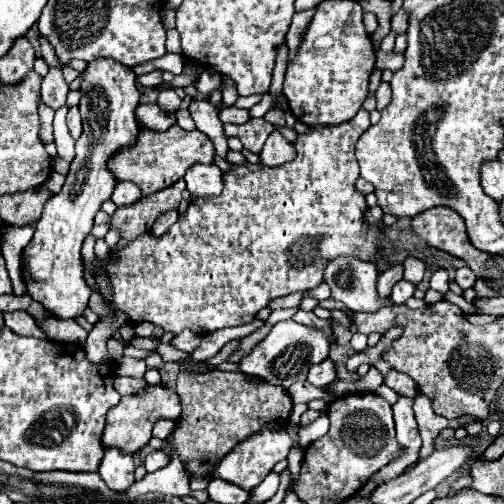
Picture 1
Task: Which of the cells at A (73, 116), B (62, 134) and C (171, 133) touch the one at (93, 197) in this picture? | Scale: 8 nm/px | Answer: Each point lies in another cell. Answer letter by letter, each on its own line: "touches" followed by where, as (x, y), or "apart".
A: touches (81, 122)
B: touches (74, 151)
C: touches (116, 151)

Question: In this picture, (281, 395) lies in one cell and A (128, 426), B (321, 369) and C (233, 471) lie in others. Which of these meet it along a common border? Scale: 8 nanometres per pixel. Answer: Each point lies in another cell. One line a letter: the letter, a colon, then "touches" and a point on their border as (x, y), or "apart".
A: touches (180, 405)
B: apart
C: touches (243, 442)

